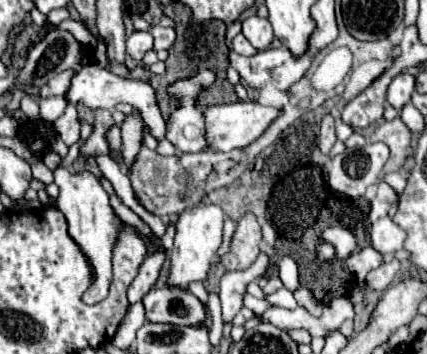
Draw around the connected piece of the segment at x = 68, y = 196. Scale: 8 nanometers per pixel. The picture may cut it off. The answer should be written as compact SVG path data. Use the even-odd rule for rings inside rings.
M57 167L53 173L54 182L59 186L57 208L65 214L67 224L69 224L69 236L75 240L79 250L85 254L85 258L91 266L91 274L93 274L93 282L83 292L81 300L85 304L97 304L109 294L109 284L113 278L113 270L111 270L113 246L117 244L117 238L123 230L123 222L117 216L117 212L113 210L113 206L109 202L109 194L103 190L101 182L97 182L97 178L93 174L89 174L89 172L77 174L77 172L71 172L63 167Z

